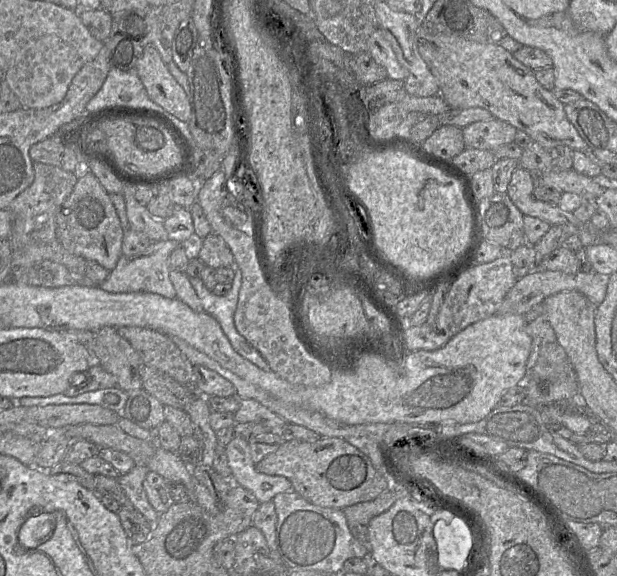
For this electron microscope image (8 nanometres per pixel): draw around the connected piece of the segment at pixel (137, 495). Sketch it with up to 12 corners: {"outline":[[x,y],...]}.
{"outline":[[135,465],[117,481],[147,522],[159,514],[148,501],[143,482],[150,470]]}

